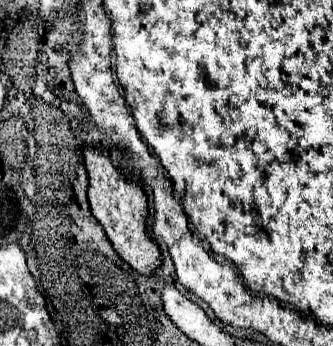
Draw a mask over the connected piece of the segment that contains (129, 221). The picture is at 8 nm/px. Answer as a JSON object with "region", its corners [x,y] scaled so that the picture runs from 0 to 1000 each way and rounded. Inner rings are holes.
{"region":[[[258,422],[252,428],[252,474],[258,497],[270,514],[264,538],[264,578],[276,618],[288,636],[306,647],[318,682],[330,688],[342,723],[360,734],[366,751],[378,751],[402,780],[420,792],[450,792],[480,769],[480,717],[450,682],[438,676],[438,624],[444,624],[444,595],[438,595],[438,561],[432,549],[384,526],[366,491],[336,468],[324,439],[312,439],[294,422]]]}

